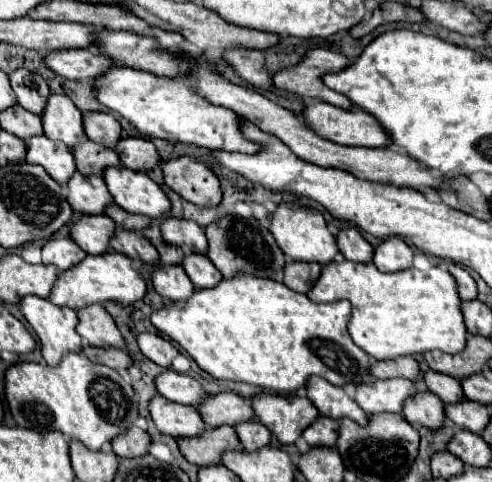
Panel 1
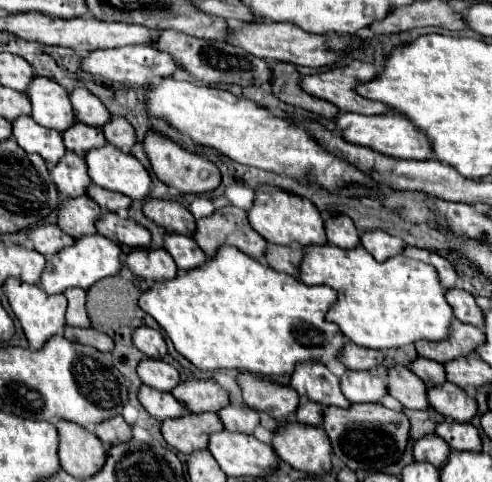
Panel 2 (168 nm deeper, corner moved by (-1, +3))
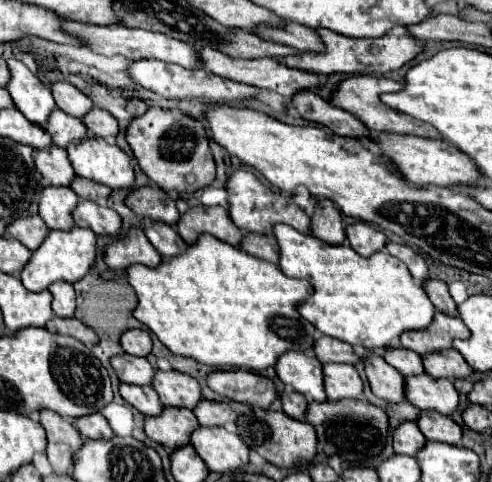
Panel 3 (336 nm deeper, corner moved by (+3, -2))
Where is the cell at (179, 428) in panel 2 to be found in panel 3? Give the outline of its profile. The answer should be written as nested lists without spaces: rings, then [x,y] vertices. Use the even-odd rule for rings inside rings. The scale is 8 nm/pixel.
[[[164,408],[164,414],[160,416],[148,416],[144,424],[146,436],[168,450],[178,450],[190,444],[190,434],[196,428],[200,428],[200,424],[194,412],[172,408]]]

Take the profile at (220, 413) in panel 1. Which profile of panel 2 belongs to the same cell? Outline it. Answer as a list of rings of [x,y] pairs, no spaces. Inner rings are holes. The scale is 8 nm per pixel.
[[[186,377],[170,393],[176,397],[176,401],[184,403],[184,407],[192,413],[218,411],[230,403],[228,393],[218,383],[214,383],[212,379]]]

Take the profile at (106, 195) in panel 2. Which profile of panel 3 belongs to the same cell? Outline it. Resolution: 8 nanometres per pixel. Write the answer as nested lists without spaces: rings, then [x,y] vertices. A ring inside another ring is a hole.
[[[76,176],[72,186],[70,186],[82,200],[104,200],[110,198],[112,190],[108,190],[108,186],[100,186],[96,182],[88,182],[86,178]]]

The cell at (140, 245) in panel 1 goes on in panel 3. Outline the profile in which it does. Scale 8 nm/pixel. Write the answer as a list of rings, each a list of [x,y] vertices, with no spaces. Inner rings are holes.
[[[80,202],[74,210],[74,222],[80,228],[88,228],[100,236],[118,236],[122,232],[120,216],[96,202]]]

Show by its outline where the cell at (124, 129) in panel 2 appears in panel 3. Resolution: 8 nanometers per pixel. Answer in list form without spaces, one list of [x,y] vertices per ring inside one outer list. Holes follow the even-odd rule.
[[[100,108],[90,110],[84,116],[84,124],[86,124],[90,136],[102,138],[102,140],[108,140],[108,142],[114,142],[118,132],[120,132],[118,120],[112,114],[108,114],[106,110],[100,110]]]

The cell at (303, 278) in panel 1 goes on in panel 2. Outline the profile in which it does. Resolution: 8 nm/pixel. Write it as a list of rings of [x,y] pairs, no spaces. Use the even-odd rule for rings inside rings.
[[[268,245],[266,261],[272,269],[298,277],[298,265],[302,261],[300,245]]]

